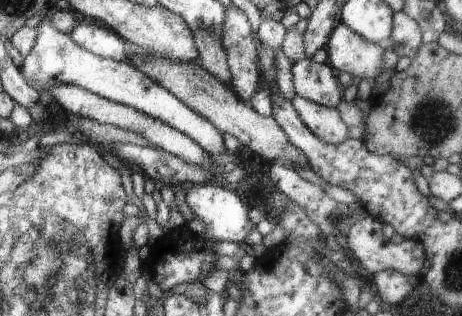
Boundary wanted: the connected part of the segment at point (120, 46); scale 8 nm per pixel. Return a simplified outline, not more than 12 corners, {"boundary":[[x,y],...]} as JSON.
{"boundary":[[79,19],[70,36],[92,54],[124,61],[118,32]]}

